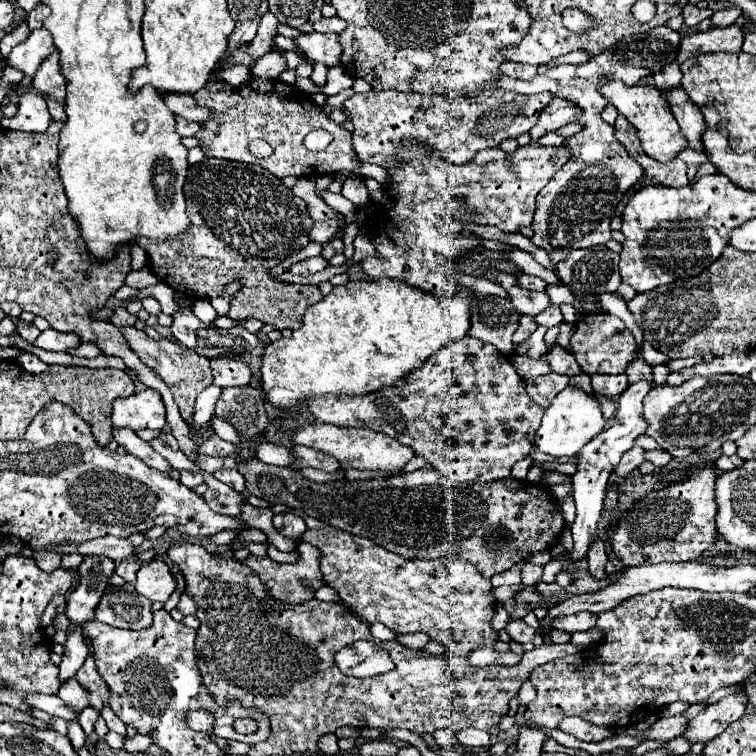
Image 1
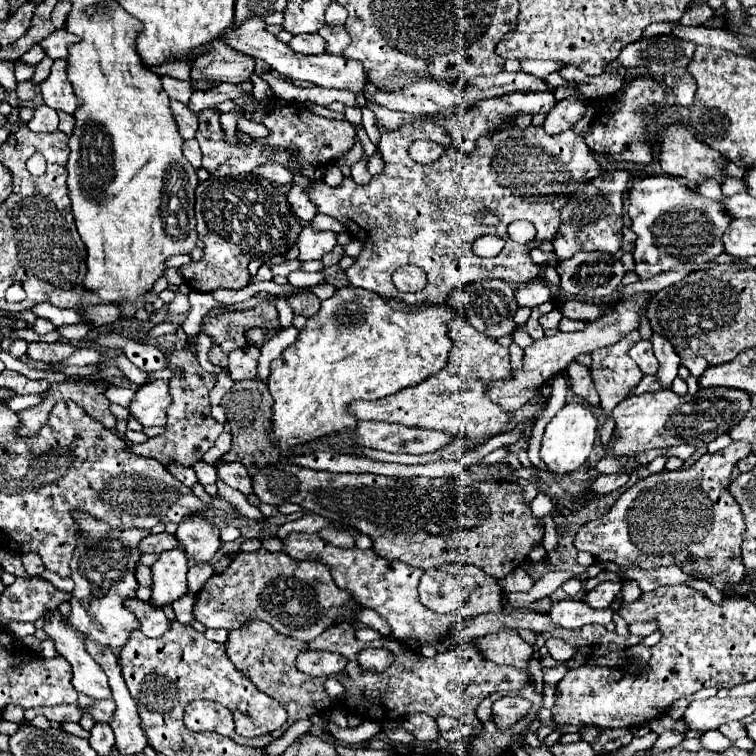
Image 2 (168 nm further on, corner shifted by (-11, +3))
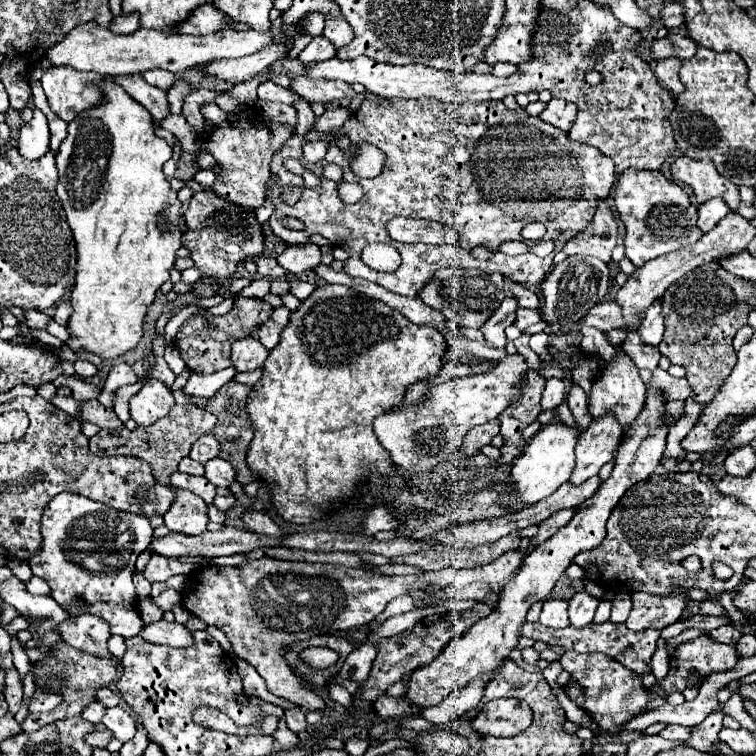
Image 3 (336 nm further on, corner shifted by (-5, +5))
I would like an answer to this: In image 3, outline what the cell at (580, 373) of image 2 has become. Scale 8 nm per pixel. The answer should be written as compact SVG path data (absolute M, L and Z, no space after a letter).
M578 384L570 386L568 408L570 408L570 412L572 412L574 420L576 420L576 432L586 430L590 426L590 422L592 422L592 416L590 416L588 406L586 406L586 394Z

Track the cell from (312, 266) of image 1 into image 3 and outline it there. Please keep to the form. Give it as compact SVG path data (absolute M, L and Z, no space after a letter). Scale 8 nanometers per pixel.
M258 256L258 258L254 258L254 264L256 264L256 268L258 268L258 270L256 270L258 276L260 276L260 278L268 278L270 282L286 276L286 270L280 268L280 264L276 262L276 258Z

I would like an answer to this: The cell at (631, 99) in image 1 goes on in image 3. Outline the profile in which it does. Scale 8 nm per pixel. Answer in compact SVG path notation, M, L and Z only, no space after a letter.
M680 156L672 164L672 176L674 180L680 180L694 190L698 204L704 204L706 200L718 196L724 198L730 212L738 210L738 186L724 176L718 176L718 172L714 172L714 164L710 164L708 160L686 160L684 156Z

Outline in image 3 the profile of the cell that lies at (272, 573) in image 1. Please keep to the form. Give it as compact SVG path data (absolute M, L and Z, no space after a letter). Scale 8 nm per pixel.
M562 510L550 516L550 520L544 520L540 524L538 536L530 540L524 552L510 550L494 562L470 570L446 568L438 572L422 572L416 576L380 576L370 570L356 570L332 564L286 562L268 556L262 556L238 568L206 564L188 574L182 590L182 606L208 626L218 626L228 636L234 652L242 660L250 662L266 680L266 686L272 694L286 698L306 710L326 710L324 700L312 690L300 686L298 678L286 666L284 654L294 642L368 624L386 608L390 600L404 596L414 588L424 590L428 586L464 586L476 580L488 584L494 590L502 590L502 586L520 568L524 556L548 538L552 538L562 526L566 526L574 512L576 510Z

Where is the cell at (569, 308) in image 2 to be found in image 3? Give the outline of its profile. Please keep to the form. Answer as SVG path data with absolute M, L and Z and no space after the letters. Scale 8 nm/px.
M600 302L584 316L584 324L594 326L602 332L610 332L628 322L622 320L622 308L618 306L618 302Z

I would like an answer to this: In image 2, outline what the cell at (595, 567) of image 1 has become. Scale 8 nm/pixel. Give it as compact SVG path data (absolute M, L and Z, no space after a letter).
M606 580L606 582L600 582L594 590L590 590L582 600L588 602L592 608L608 608L610 602L620 594L622 590L622 582L616 580Z

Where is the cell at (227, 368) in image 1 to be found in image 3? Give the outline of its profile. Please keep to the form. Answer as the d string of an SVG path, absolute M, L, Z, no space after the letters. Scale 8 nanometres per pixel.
M248 336L232 344L232 364L236 372L262 368L268 358L268 350L260 344L260 340Z

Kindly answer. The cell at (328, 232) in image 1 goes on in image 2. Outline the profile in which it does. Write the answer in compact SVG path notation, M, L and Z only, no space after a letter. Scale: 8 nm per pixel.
M306 222L304 230L300 232L300 240L298 240L298 250L300 250L298 260L302 262L320 260L326 252L330 252L338 244L336 236L338 236L336 232L314 230L312 222Z

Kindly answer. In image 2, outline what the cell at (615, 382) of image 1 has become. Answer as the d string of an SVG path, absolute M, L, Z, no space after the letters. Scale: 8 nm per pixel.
M644 376L640 380L640 384L634 388L634 394L644 394L644 392L652 392L652 390L660 390L660 384L656 382L654 376Z

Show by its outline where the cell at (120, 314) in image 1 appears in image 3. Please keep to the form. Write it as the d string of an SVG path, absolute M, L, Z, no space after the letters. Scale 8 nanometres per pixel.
M60 302L60 304L56 306L56 310L54 310L54 320L56 320L58 324L66 326L70 314L72 314L72 306L70 306L70 302Z

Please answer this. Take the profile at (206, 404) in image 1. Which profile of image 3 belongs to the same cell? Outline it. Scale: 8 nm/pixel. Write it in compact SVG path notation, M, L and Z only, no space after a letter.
M224 368L220 372L214 374L190 374L188 384L184 386L184 392L188 396L200 396L200 398L208 398L212 396L218 388L222 388L226 382L230 382L234 378L236 370L234 368Z

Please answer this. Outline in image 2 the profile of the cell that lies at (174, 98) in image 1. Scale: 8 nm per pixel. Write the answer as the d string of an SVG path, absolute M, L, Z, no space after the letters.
M162 76L162 86L166 90L166 94L170 96L170 100L178 100L182 104L188 104L190 96L192 96L192 86L190 82L184 80L176 80L172 76Z

